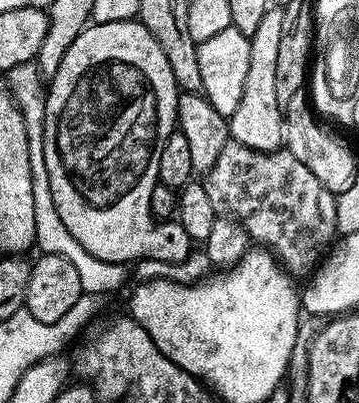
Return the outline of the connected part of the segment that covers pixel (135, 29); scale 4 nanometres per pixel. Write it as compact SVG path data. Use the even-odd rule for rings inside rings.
M129 19L128 21L112 21L111 23L91 22L89 25L83 27L82 31L76 37L76 41L72 41L72 45L68 45L68 53L64 53L64 61L60 61L60 69L56 69L53 79L49 80L48 90L45 94L46 112L44 113L44 137L42 138L44 165L48 165L48 185L52 189L52 201L56 201L56 213L60 213L60 221L64 221L64 225L68 225L68 233L72 233L72 237L76 237L76 241L80 241L80 245L84 245L84 249L88 253L92 253L92 257L100 257L100 261L116 261L117 263L130 265L135 261L145 260L149 257L151 260L158 260L160 262L183 263L191 253L192 240L186 235L184 229L177 221L156 222L149 209L152 189L159 183L158 166L160 165L160 149L164 149L164 141L168 141L168 137L176 130L177 101L180 94L178 82L172 77L172 65L168 65L168 57L164 57L164 49L160 49L160 45L156 45L156 37L152 37L152 33L148 33L148 29L144 24L134 19Z

